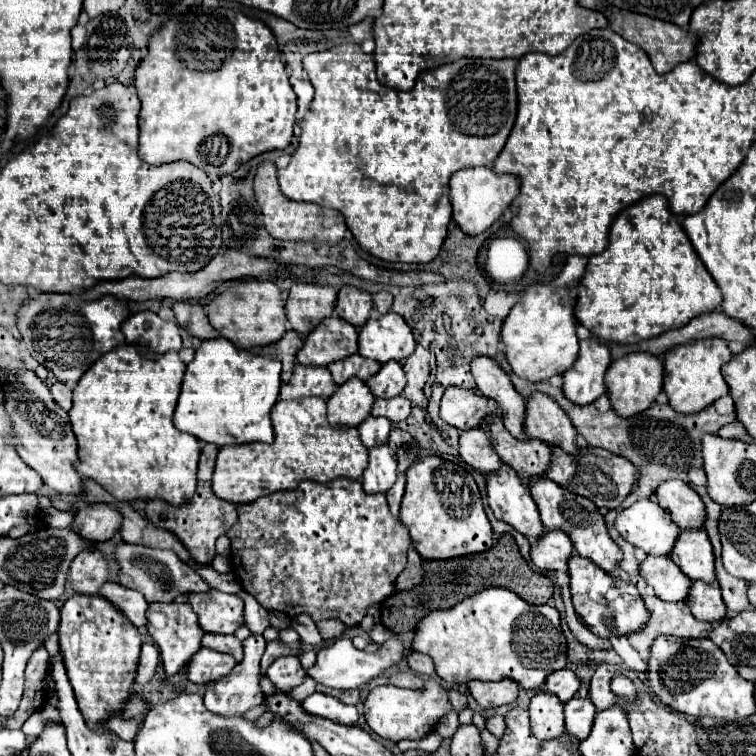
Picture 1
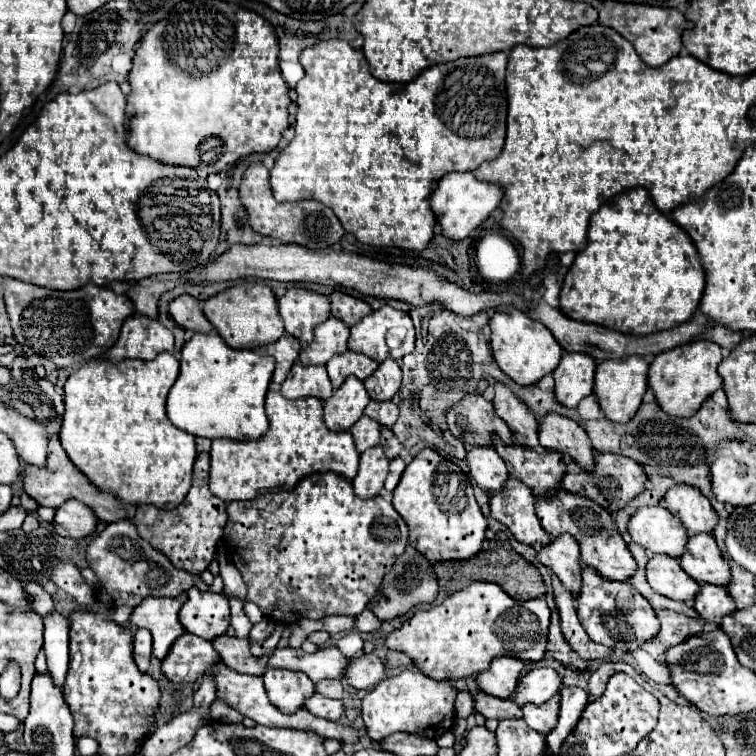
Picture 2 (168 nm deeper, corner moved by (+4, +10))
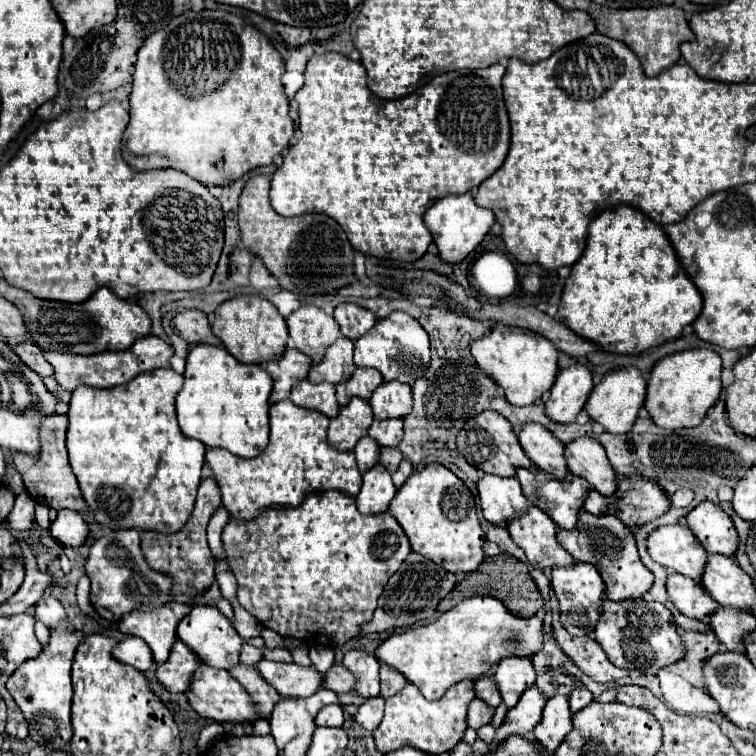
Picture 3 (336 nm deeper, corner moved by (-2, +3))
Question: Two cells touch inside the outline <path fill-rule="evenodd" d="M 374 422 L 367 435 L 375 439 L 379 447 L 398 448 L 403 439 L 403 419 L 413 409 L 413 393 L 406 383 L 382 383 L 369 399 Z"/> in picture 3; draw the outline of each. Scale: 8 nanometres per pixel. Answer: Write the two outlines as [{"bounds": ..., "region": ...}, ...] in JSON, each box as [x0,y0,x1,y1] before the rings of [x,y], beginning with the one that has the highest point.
[{"bounds":[369,380,413,421],"region":[[[397,380],[382,383],[381,387],[374,390],[374,394],[369,399],[369,405],[374,418],[379,421],[403,420],[413,409],[411,386],[397,382]]]},{"bounds":[367,418,403,448],"region":[[[374,418],[367,435],[375,439],[379,447],[398,448],[403,439],[403,420],[386,419],[379,421],[379,419]]]}]

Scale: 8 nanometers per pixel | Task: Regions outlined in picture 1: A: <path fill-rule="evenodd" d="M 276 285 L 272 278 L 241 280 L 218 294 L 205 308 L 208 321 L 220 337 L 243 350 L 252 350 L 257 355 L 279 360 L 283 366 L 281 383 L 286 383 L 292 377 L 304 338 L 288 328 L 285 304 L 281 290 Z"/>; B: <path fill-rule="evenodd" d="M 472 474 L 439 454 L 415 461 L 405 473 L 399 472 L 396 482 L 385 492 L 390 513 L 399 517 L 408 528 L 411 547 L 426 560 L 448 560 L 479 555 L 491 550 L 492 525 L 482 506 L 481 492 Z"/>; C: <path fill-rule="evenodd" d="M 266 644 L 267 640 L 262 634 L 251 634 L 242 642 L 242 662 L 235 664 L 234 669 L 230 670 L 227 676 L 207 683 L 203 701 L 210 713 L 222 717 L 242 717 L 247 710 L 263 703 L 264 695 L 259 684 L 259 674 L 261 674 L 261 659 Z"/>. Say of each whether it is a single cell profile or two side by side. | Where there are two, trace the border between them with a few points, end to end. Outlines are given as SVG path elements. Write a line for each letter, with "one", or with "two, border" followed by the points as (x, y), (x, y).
A: two, border (288, 328), (277, 341), (267, 345), (254, 346), (251, 349)
B: two, border (405, 473), (404, 491), (398, 509), (399, 516)
C: one

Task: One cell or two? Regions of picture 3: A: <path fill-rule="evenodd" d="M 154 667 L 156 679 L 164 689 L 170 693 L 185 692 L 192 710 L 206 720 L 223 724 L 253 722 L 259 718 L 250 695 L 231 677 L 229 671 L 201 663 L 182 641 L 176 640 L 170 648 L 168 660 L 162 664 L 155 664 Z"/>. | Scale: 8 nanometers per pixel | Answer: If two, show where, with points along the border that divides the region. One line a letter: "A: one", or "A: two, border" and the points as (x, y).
A: two, border (201, 664), (193, 671), (186, 691)

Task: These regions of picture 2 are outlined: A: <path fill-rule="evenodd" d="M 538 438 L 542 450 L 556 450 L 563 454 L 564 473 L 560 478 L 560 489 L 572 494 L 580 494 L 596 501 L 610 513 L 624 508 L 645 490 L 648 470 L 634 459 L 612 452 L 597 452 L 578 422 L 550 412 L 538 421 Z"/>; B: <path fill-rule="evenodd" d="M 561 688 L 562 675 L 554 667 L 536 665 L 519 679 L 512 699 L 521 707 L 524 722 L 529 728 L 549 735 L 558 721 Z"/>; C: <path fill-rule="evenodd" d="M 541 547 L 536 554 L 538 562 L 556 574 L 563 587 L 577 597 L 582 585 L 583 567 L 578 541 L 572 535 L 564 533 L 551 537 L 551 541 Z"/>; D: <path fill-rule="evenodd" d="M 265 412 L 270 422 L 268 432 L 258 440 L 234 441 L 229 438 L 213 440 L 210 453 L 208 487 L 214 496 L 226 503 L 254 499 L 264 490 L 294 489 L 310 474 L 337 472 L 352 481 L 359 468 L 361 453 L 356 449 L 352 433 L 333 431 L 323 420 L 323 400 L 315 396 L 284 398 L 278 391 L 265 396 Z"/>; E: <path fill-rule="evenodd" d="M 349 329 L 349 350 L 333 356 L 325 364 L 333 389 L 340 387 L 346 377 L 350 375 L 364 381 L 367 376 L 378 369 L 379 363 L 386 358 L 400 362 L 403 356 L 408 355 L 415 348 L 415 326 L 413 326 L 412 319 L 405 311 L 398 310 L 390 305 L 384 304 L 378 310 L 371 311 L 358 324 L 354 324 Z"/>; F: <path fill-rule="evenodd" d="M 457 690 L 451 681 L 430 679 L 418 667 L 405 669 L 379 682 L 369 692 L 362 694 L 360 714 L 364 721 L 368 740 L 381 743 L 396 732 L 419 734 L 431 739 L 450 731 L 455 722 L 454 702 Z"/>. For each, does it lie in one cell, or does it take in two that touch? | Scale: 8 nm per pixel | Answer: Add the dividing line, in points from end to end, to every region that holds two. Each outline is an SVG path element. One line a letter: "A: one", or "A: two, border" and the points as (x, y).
A: two, border (595, 451), (590, 469), (584, 468), (566, 454), (563, 455)
B: two, border (558, 695), (554, 694), (541, 703), (529, 702), (523, 703), (520, 706)
C: one
D: one
E: two, border (349, 350), (358, 351), (379, 362)
F: one

